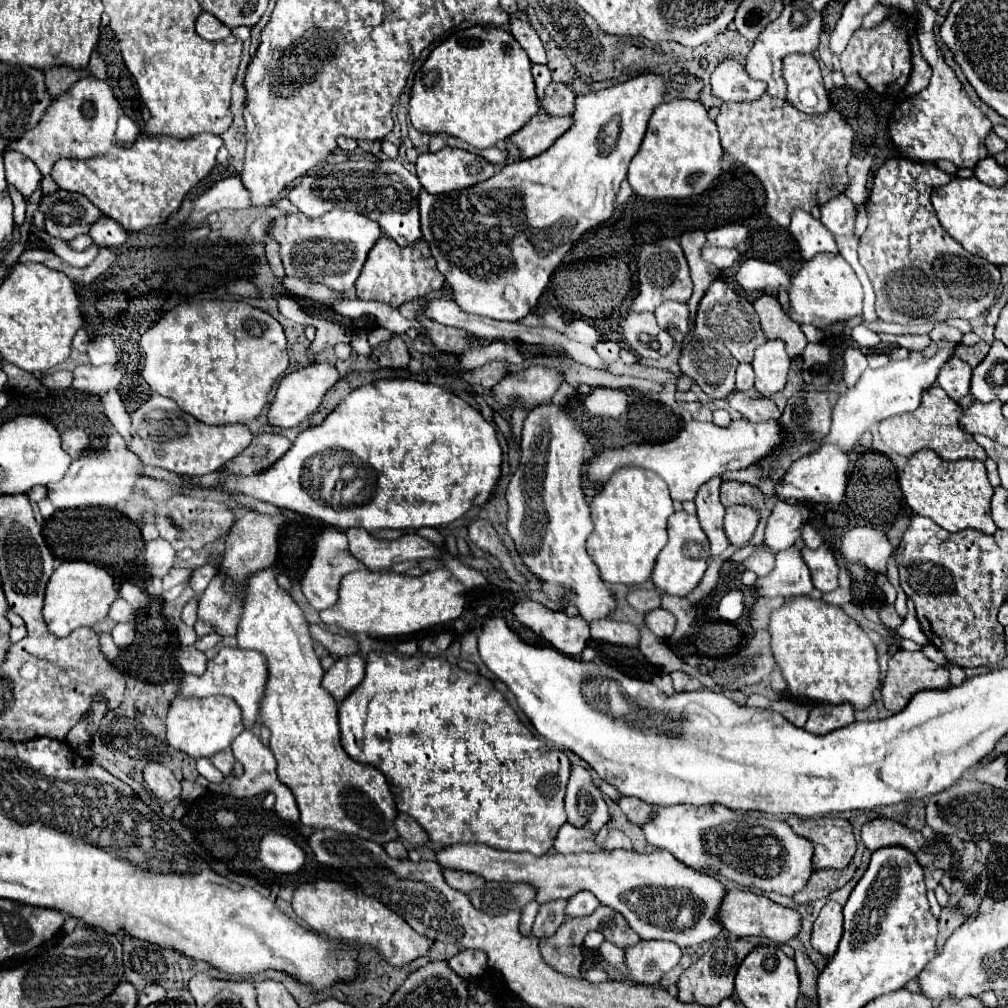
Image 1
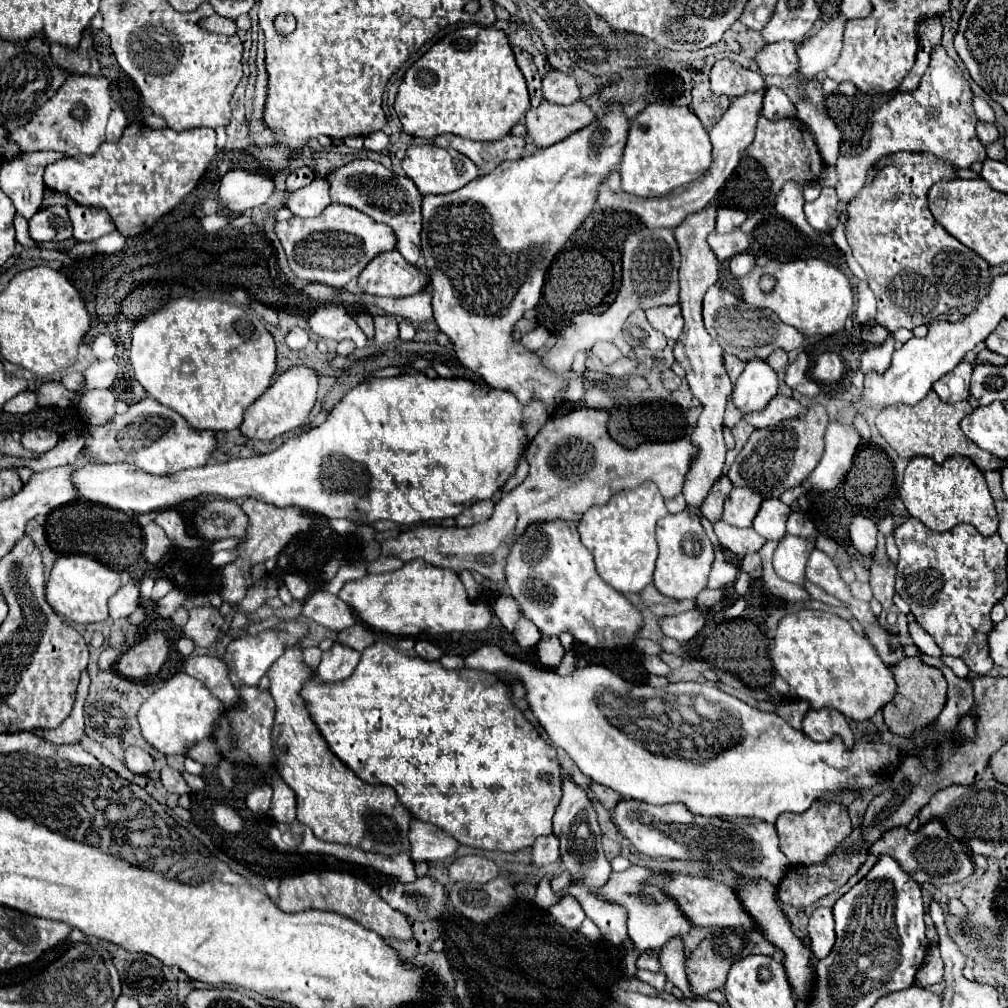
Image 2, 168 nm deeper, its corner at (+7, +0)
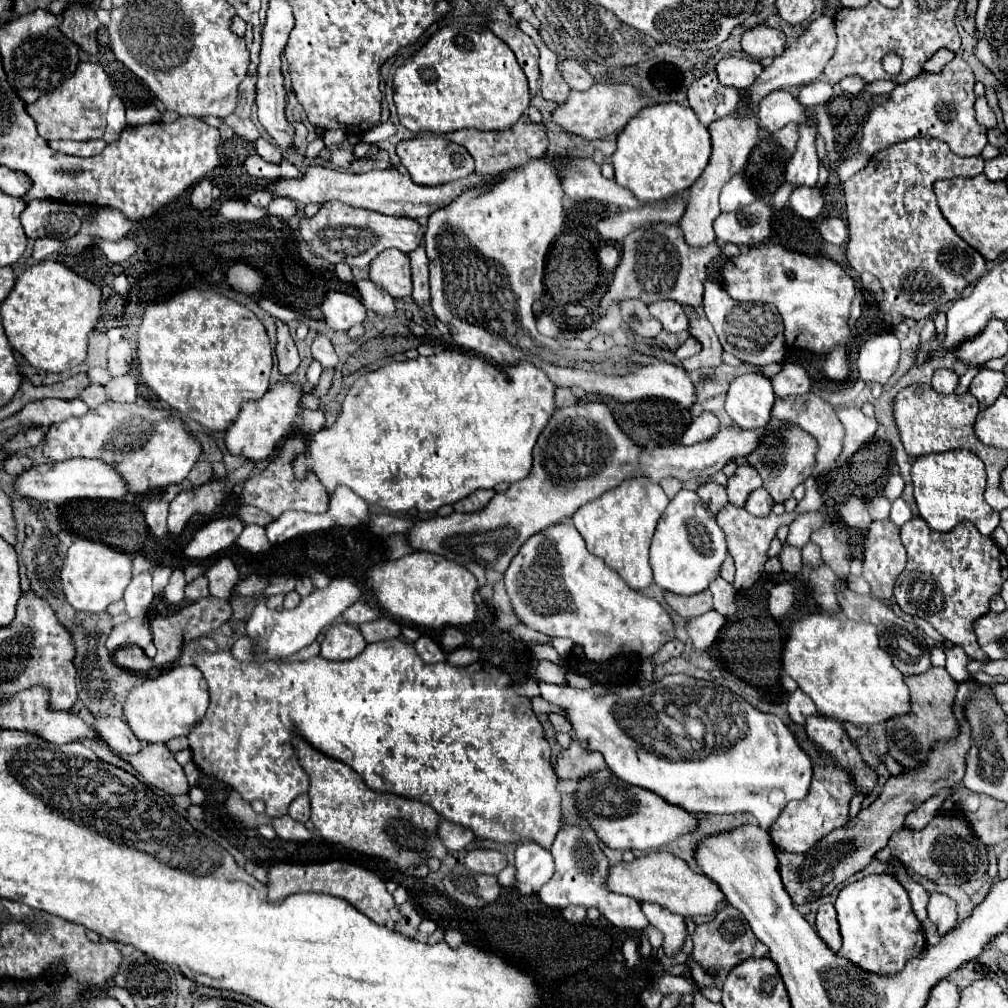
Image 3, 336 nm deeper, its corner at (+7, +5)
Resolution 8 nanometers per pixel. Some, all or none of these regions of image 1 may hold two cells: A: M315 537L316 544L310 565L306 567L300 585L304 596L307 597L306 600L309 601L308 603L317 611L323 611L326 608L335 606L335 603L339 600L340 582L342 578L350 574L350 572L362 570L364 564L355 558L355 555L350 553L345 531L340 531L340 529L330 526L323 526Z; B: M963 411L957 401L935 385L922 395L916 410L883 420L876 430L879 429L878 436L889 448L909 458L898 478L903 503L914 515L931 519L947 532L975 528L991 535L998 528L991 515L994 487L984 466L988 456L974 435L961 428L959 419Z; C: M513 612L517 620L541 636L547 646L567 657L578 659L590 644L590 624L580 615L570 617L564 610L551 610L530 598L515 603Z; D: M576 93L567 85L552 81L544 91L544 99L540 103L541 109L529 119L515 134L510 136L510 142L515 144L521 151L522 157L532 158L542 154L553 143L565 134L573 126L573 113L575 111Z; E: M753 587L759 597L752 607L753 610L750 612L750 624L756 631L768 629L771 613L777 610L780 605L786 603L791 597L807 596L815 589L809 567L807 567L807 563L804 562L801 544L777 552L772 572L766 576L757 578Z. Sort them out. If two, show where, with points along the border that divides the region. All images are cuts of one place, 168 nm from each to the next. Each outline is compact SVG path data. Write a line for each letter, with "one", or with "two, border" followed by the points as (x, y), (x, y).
A: one
B: two, border (908, 457), (919, 448), (928, 448), (943, 459), (972, 457), (983, 461)
C: one
D: two, border (541, 109), (544, 109), (552, 116), (571, 116)
E: two, border (759, 596), (783, 596), (786, 600)

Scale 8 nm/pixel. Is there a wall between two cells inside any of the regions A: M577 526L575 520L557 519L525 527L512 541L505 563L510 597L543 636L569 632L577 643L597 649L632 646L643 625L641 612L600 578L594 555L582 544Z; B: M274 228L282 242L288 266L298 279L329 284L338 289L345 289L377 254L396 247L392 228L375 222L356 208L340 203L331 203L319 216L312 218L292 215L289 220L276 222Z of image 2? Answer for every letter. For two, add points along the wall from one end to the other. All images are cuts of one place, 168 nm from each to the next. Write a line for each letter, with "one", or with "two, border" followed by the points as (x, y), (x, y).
A: one
B: one

